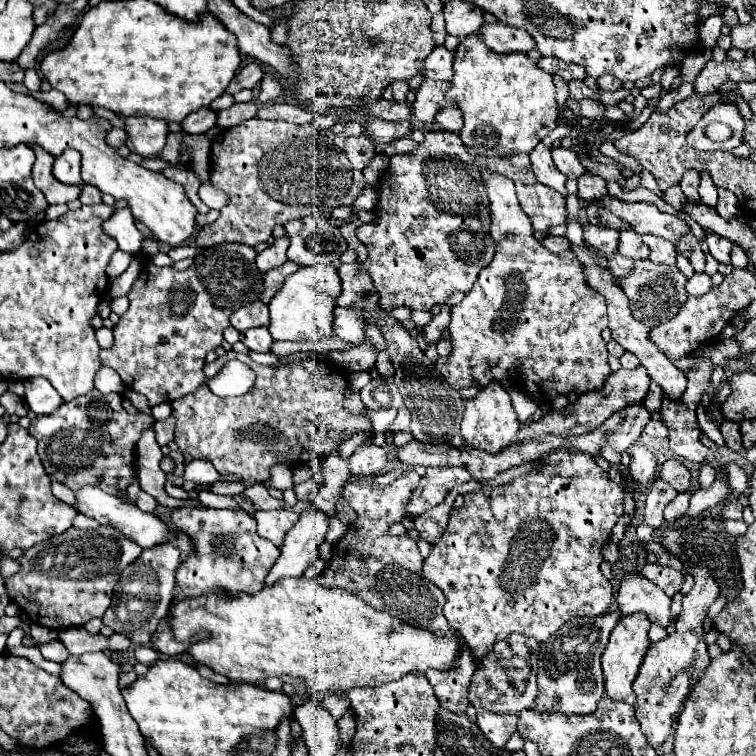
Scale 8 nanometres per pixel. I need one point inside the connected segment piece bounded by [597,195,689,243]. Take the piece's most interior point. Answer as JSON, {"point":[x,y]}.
{"point":[644,218]}

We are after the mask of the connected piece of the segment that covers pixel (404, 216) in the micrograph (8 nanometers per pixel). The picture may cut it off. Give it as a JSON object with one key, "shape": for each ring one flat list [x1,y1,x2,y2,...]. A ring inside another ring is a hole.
{"shape":[[425,133,425,141,419,145,419,149,411,155,395,155,389,159,389,167,387,167,387,173,381,177,379,181,379,187,381,187,381,199,375,207,375,221,369,223,369,225,361,225,357,229,357,237,359,241,367,247,367,253,369,257,365,259,365,269,371,277,371,283,377,291,377,297,379,297,379,305,381,309,393,309,393,307,407,307,411,311,429,311,431,307,435,305,441,305,445,301,449,301,449,297,455,293,455,291,463,291,463,293,469,293,469,289,475,285,477,281,477,275,479,271,489,265,489,261,493,259,493,239,489,237,489,213,487,213,487,193,485,193,485,187,483,183,479,181,481,179,481,171,487,169,493,173,501,173,512,179,516,188,516,194,523,209,524,213,530,218,534,231,546,232,550,226,557,226,565,223,565,197,561,197,561,194,553,189,547,189,547,185,541,185,535,177,533,177,533,171,531,171,531,165,529,165,529,155,512,155,507,157,473,157,469,153,469,149,465,149,463,141,459,139,459,135,455,133]]}

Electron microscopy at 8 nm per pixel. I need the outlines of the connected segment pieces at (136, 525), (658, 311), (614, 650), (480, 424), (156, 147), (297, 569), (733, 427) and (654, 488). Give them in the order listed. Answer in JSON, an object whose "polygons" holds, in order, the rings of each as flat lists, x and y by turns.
{"polygons":[[[85,487,85,489,77,489,75,491,75,509,95,521,99,521,101,525,111,525,115,529,119,529,121,533,125,533,129,539,133,539,137,545,141,545,143,549,159,545,163,541,169,539,169,535,173,535,173,529,169,529,159,517,155,517,153,513,145,513,141,509,137,509,133,503,125,503,119,497,113,497,97,487]],[[649,259,637,261,635,269,627,277,617,279,617,285,621,285,623,293,629,297,629,305,633,305,633,317,637,317,637,321,645,321,645,325,649,327,657,327,669,321,683,307,683,303,687,301,685,283,687,279,677,267,657,265]],[[633,613,629,617,621,617,617,627,611,631,609,643,601,655,601,667,603,667,603,677,605,677,605,695,613,701,625,701,627,705,635,707,635,693,633,693,633,679,637,677,637,669,649,649,649,631,651,623,643,613]],[[511,405,489,407,483,413,465,413,461,421,461,433,469,447,499,453,511,445,515,433,519,431,519,419]],[[127,117,123,123,123,129,129,133,129,151,139,153,141,157,155,157,165,147,169,135,165,121,153,117]],[[321,509,307,511,285,535,281,555,265,579,265,587,275,585,283,577,301,577,309,563,317,557,319,545,325,541,329,517]],[[723,421,721,423,721,433,723,433,723,439,727,443,729,449,733,451,741,451,741,431,739,431,739,423,735,421]],[[655,479,655,481,651,483,649,493,647,493,645,515,643,515,645,523,657,529,657,527,663,523,663,509,665,509,665,505,671,503,675,497,677,497,677,491,675,491,671,485,667,485,667,483,661,481,661,479]]]}

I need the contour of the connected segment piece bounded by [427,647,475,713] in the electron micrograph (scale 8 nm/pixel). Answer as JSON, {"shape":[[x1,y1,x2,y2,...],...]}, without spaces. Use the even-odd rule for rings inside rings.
{"shape":[[465,647,457,657,457,667,453,671,439,673,431,669,427,671,427,681,435,689,435,697,441,703,441,707,449,709,451,713,465,713,469,707,467,689,473,673,475,673,475,663,469,647]]}

